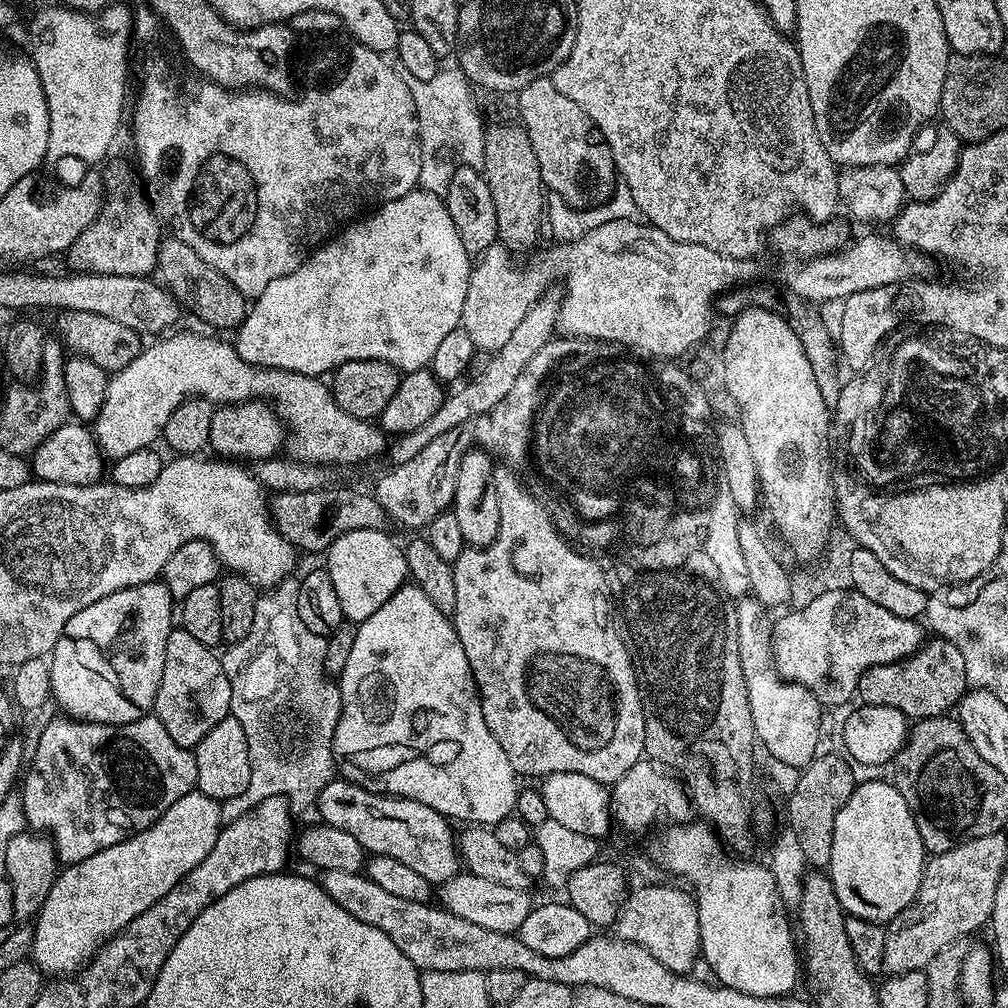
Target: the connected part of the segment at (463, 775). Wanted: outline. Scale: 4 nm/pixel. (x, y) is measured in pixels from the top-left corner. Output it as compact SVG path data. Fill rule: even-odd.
M408 582L399 588L394 595L370 618L366 618L358 624L354 646L350 649L350 658L346 658L346 666L340 671L338 677L340 690L340 717L338 726L334 730L332 739L331 763L341 777L358 786L362 786L367 792L382 792L386 796L401 796L410 798L414 802L422 802L434 810L438 810L449 821L468 820L472 826L494 826L502 822L506 817L513 815L516 807L516 795L518 791L518 773L510 766L510 758L506 758L502 746L498 746L498 738L490 734L490 726L486 726L486 718L482 714L480 705L480 694L476 691L476 679L472 676L470 662L466 658L466 650L462 650L462 642L458 642L456 627L451 619L422 594L422 590L415 584Z

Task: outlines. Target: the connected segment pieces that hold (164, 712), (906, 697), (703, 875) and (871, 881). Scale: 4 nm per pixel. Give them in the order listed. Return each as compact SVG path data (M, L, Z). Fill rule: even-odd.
M173 627L170 638L166 642L166 662L162 670L162 682L158 686L158 694L154 705L154 715L160 719L162 726L166 726L166 734L170 734L170 738L174 738L174 742L178 742L178 746L195 749L196 744L202 742L202 738L206 738L206 734L210 734L210 730L214 730L214 726L218 726L218 722L222 722L222 718L229 716L231 711L232 691L230 690L230 678L226 678L223 659L213 649L206 647L202 642L198 642L198 638L194 638L191 634L186 634L184 628Z
M943 638L929 639L905 660L866 670L856 684L856 696L861 705L894 706L894 710L902 710L912 722L951 713L969 691L966 658L962 658L958 645Z
M682 822L672 827L664 836L660 846L660 862L670 872L680 876L693 890L699 912L699 938L701 957L714 972L714 977L723 987L755 997L778 997L793 993L800 975L800 954L790 922L786 905L778 894L777 883L767 866L738 862L723 852L722 842L715 831L704 822Z
M884 780L857 783L856 789L850 794L850 802L846 802L842 810L838 810L838 818L834 818L834 846L830 850L826 874L832 880L834 890L838 894L838 902L848 916L866 918L875 924L887 925L889 920L906 910L906 906L916 903L926 853L922 838L918 834L916 816L910 810L906 798L902 798L895 784Z

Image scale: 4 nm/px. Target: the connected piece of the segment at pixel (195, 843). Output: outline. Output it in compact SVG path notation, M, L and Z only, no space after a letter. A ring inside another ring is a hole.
M199 790L187 792L166 814L162 814L146 830L137 836L123 840L118 846L110 846L106 850L98 850L98 854L90 854L77 864L67 865L57 875L54 886L50 886L50 894L46 894L46 902L42 902L40 913L34 918L34 942L30 953L31 963L40 969L48 978L56 978L61 974L76 974L91 961L92 957L123 930L127 924L134 922L138 914L150 910L158 898L170 894L210 850L214 850L214 842L218 842L218 834L222 827L220 819L221 801L202 794Z

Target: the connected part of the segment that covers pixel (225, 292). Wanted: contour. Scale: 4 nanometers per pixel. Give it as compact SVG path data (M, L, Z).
M169 235L161 239L156 255L156 271L159 283L168 289L168 293L176 299L176 303L188 308L200 320L205 320L209 324L209 329L229 328L235 330L244 321L244 315L248 313L250 304L246 297L240 293L238 286L230 282L214 266L202 262L186 242L182 242L177 236Z

